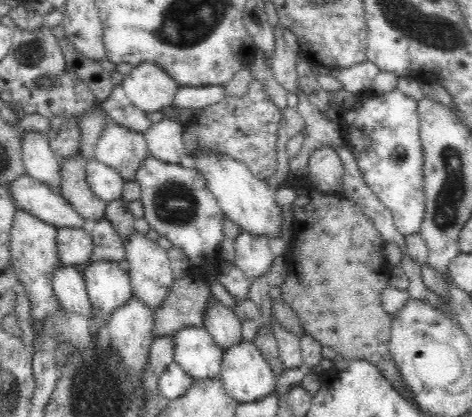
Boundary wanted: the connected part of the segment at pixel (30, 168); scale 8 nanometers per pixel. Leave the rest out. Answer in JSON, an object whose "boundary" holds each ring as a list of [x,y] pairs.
{"boundary":[[[24,130],[19,136],[21,158],[30,177],[48,185],[60,184],[60,164],[45,132]]]}

